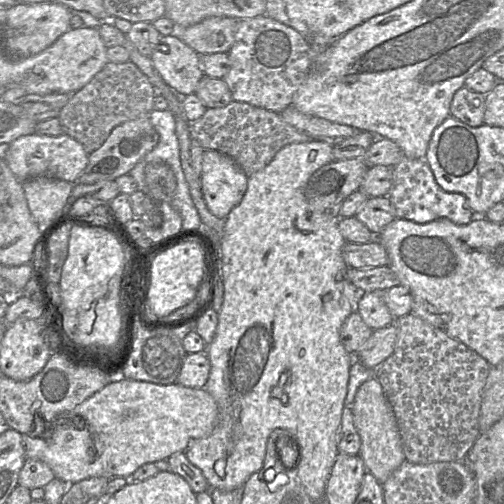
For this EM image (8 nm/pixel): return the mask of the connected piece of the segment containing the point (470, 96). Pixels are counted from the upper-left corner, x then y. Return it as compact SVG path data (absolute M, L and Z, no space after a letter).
M460 88L453 96L450 115L461 122L478 127L484 124L485 94Z

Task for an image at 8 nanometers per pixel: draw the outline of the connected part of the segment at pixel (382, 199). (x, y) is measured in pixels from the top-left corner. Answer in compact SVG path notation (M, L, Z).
M387 196L369 197L355 217L377 237L394 219L395 211Z

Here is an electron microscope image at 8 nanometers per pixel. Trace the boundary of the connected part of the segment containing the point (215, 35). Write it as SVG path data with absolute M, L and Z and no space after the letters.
M208 17L202 21L185 27L178 28L176 34L199 55L214 53L228 53L235 42L238 20L230 17Z

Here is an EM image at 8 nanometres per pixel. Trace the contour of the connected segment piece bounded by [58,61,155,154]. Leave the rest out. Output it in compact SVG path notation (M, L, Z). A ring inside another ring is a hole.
M107 62L85 86L72 94L58 119L64 134L80 142L90 154L105 142L116 126L138 117L149 117L154 97L155 88L133 62Z

